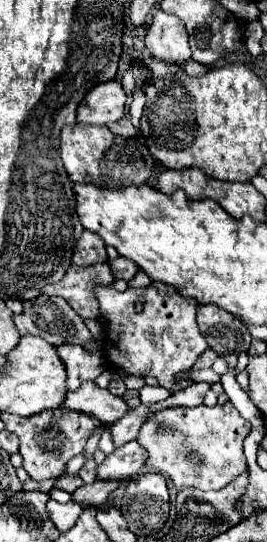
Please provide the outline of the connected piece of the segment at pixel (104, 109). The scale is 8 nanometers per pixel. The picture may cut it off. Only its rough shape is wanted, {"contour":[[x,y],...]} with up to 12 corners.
{"contour":[[119,81],[93,87],[79,103],[77,123],[109,125],[125,115]]}

